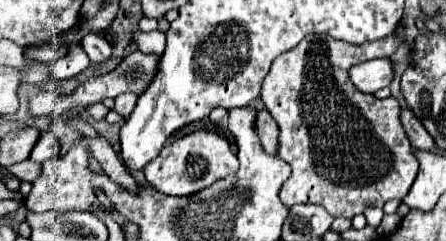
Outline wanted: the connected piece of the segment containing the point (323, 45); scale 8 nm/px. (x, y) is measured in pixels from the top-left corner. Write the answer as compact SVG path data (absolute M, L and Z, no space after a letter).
M403 20L397 28L375 42L349 44L323 34L305 36L293 50L275 58L269 74L261 86L261 100L279 124L279 158L291 168L291 178L281 188L281 202L291 208L295 204L321 204L327 210L345 210L345 218L353 218L365 206L383 208L387 200L403 200L417 176L419 162L415 162L413 148L401 126L401 106L395 98L379 100L373 94L357 90L349 78L349 68L371 58L391 56L403 42Z

